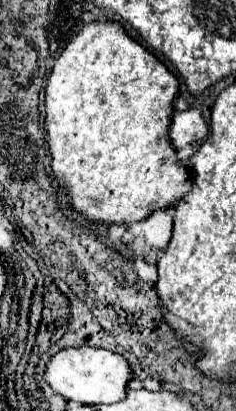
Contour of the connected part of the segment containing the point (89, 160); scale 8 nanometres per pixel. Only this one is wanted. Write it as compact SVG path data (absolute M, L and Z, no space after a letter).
M94 21L94 23L86 25L66 45L62 55L54 63L54 69L52 69L52 73L48 77L48 83L46 83L46 119L44 119L44 129L48 133L48 145L50 145L50 157L52 157L52 175L60 183L60 187L66 189L68 203L70 203L72 211L80 213L82 217L86 217L88 221L94 221L94 223L106 223L106 225L122 223L122 225L130 227L130 225L150 217L158 209L174 207L192 189L192 181L190 181L188 169L186 167L178 167L176 151L172 149L172 145L168 145L168 141L164 141L164 133L168 131L168 121L172 117L172 101L174 101L176 93L178 93L178 79L148 49L144 49L140 43L130 39L124 33L122 25L118 25L118 23Z

